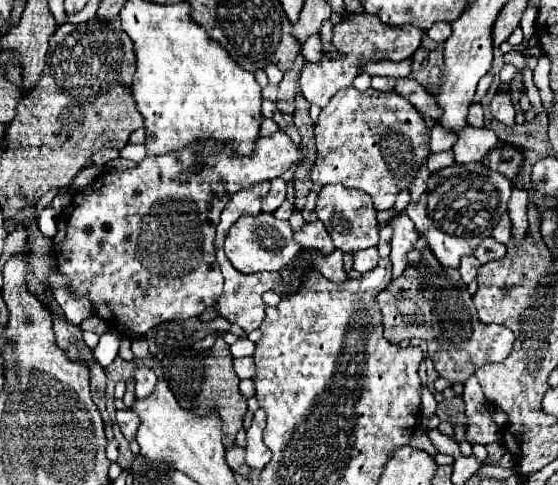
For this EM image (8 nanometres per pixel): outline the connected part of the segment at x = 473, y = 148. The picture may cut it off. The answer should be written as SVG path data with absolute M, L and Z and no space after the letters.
M466 126L458 132L458 142L454 144L452 150L454 150L456 162L468 164L468 162L480 162L496 144L498 144L498 138L492 130Z

